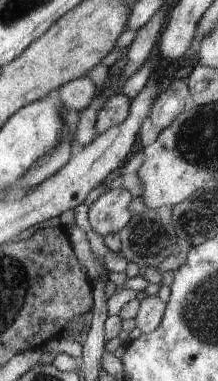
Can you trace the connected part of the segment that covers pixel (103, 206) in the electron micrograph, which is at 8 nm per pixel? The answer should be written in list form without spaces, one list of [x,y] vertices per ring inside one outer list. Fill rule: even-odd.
[[[115,185],[109,192],[101,194],[89,206],[91,228],[101,237],[119,233],[133,218],[133,212],[129,209],[131,200],[131,193],[120,185]]]

